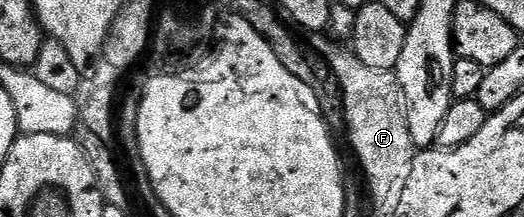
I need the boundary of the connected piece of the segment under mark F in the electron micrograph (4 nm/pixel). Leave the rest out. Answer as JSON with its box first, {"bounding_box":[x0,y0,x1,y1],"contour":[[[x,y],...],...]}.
{"bounding_box":[314,36,417,199],"contour":[[[319,36],[314,53],[327,57],[326,65],[337,76],[343,89],[343,117],[346,133],[351,133],[351,146],[367,173],[367,186],[375,198],[394,199],[405,188],[413,168],[417,149],[410,136],[405,92],[394,70],[369,68],[350,49],[338,41]]]}

